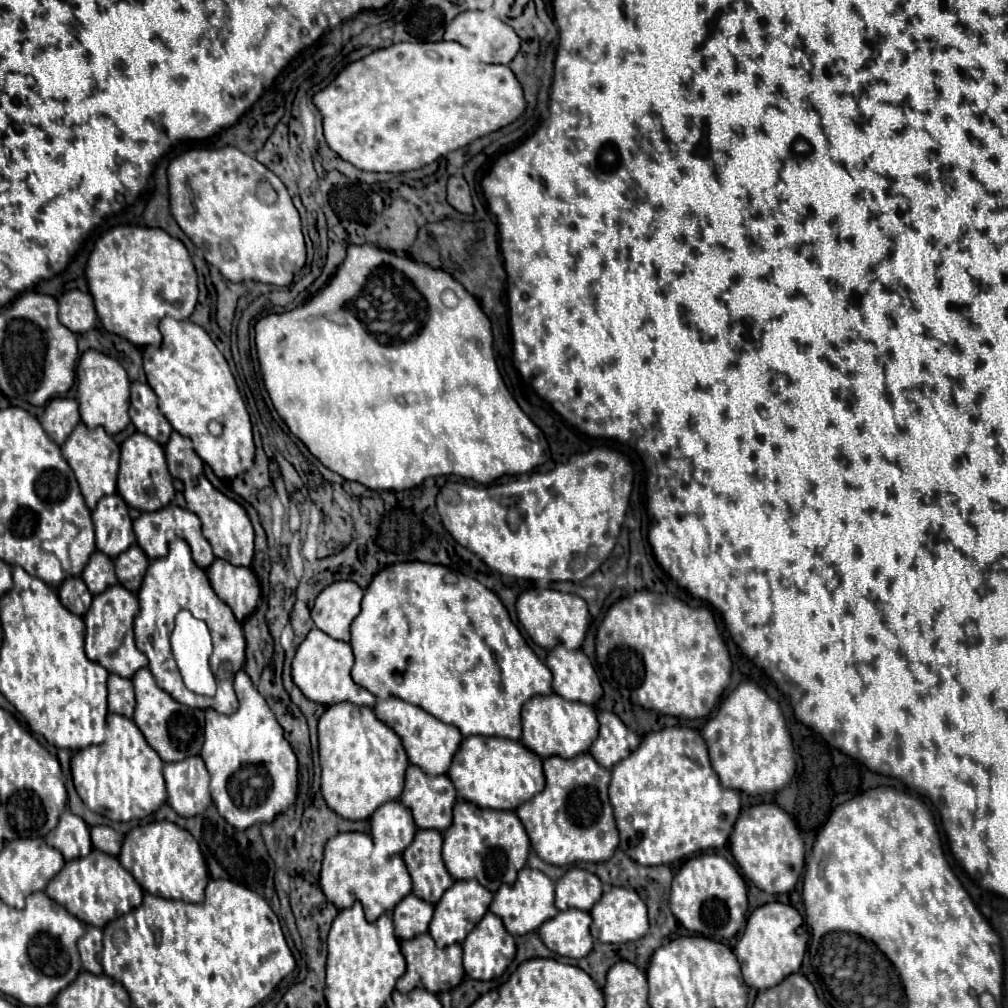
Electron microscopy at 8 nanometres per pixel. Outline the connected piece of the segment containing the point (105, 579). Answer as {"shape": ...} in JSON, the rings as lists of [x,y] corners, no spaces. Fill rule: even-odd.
{"shape":[[[102,552],[92,554],[92,558],[88,560],[88,564],[86,564],[84,572],[82,572],[82,578],[84,578],[88,590],[94,596],[104,592],[108,586],[118,584],[116,574],[114,574],[114,562]]]}

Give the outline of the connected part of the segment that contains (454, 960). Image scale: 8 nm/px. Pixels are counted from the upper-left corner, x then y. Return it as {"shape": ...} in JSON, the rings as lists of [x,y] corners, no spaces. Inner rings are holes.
{"shape":[[[420,934],[412,940],[404,940],[400,946],[402,946],[402,954],[406,958],[406,974],[396,984],[396,990],[400,994],[406,994],[414,988],[424,988],[432,994],[440,994],[440,992],[448,992],[460,984],[460,980],[464,976],[460,944],[438,948],[430,934]]]}

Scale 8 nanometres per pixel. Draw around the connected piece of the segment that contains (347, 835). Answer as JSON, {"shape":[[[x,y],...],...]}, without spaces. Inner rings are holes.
{"shape":[[[372,826],[369,833],[342,832],[330,838],[326,844],[320,872],[322,890],[338,910],[352,906],[354,900],[362,902],[368,922],[374,922],[382,914],[390,914],[396,904],[412,892],[412,880],[404,866],[402,854],[400,856],[388,856],[374,844]]]}

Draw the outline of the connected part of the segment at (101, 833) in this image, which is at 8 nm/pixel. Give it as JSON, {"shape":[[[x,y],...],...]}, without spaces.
{"shape":[[[94,826],[90,828],[90,836],[92,836],[92,846],[96,850],[104,850],[104,854],[112,854],[112,856],[120,854],[124,836],[120,836],[110,826]]]}

